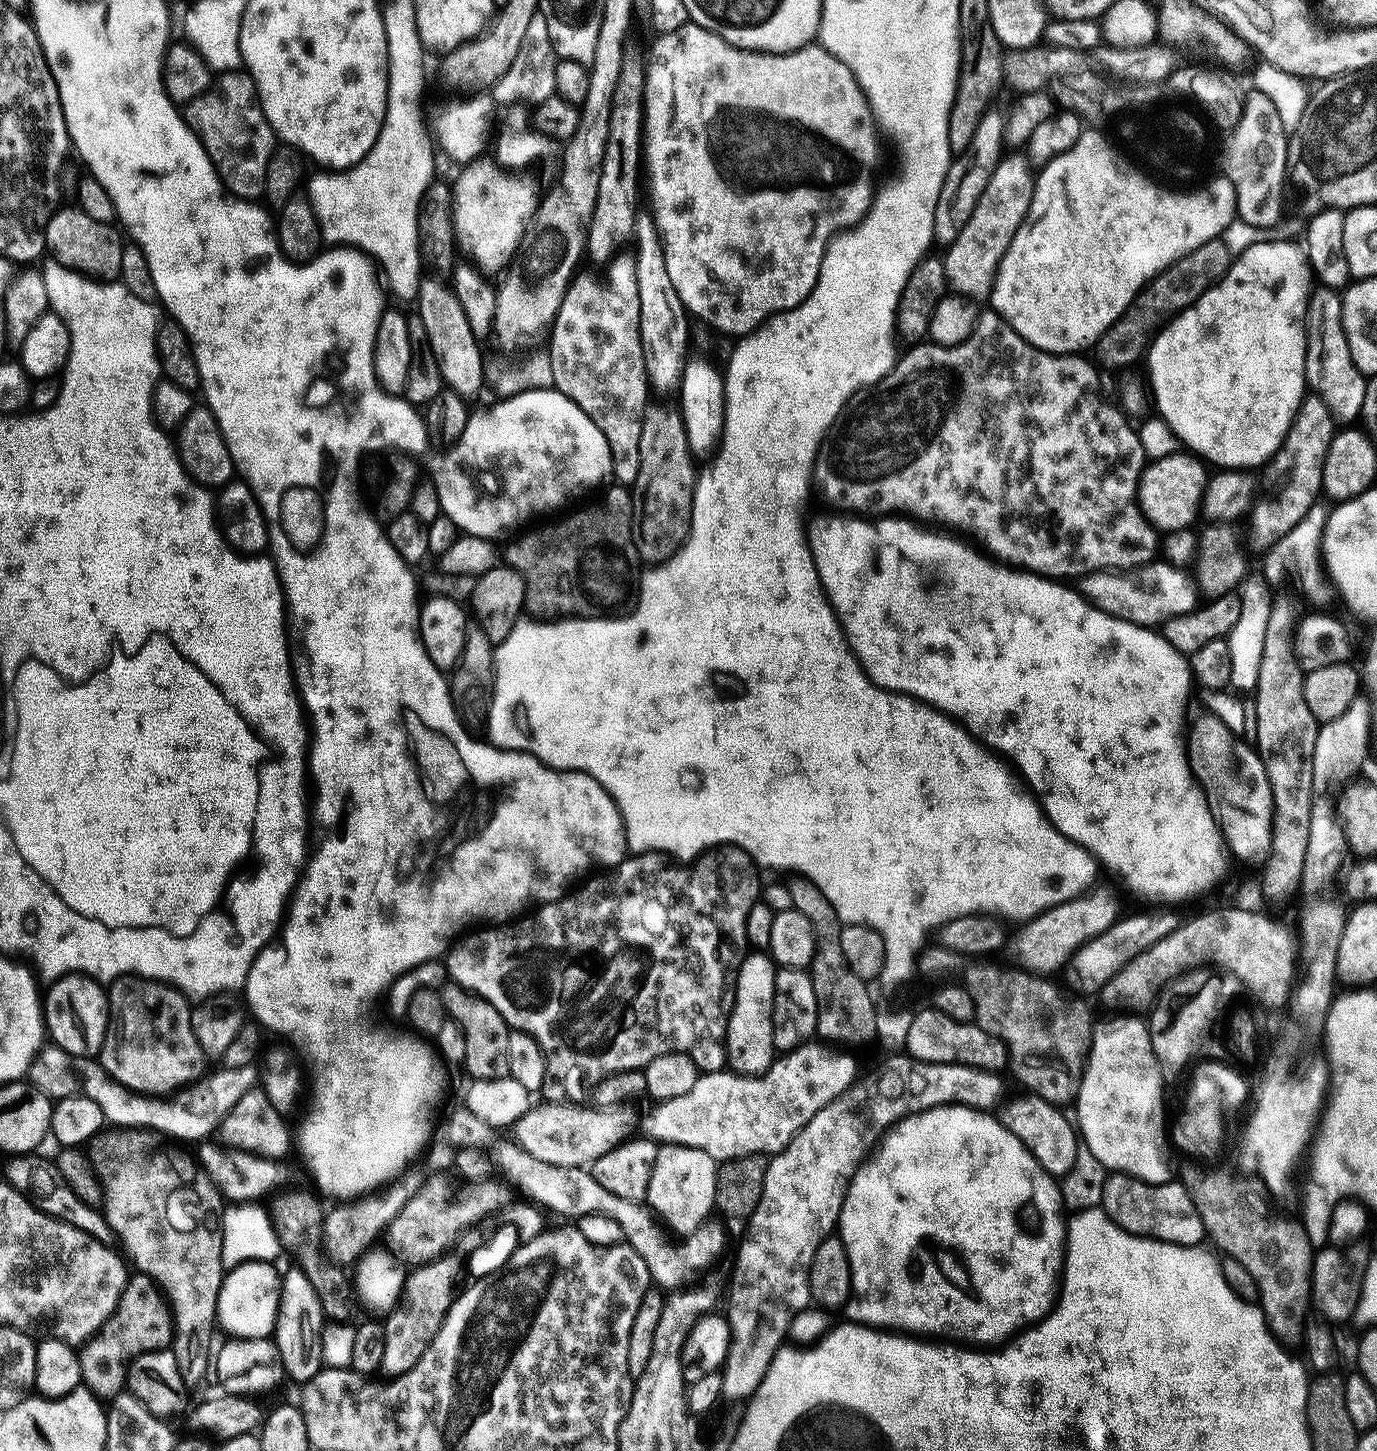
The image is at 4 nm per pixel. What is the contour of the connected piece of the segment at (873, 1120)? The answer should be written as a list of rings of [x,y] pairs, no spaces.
[[[907,1054],[890,1057],[877,1076],[866,1076],[843,1096],[818,1110],[818,1114],[806,1122],[806,1126],[787,1148],[767,1161],[760,1201],[755,1212],[747,1217],[749,1228],[745,1230],[744,1241],[736,1254],[732,1285],[728,1288],[726,1319],[730,1326],[730,1350],[721,1378],[721,1397],[725,1401],[747,1402],[756,1395],[766,1370],[770,1370],[768,1356],[774,1358],[789,1335],[791,1320],[809,1307],[812,1291],[808,1256],[814,1258],[812,1248],[818,1250],[820,1243],[827,1236],[833,1235],[840,1222],[840,1211],[850,1182],[870,1150],[883,1140],[884,1133],[900,1120],[917,1116],[920,1112],[938,1108],[942,1104],[964,1104],[968,1108],[996,1110],[1001,1107],[1000,1099],[1004,1096],[1004,1080],[1000,1072],[988,1072],[984,1068],[971,1068],[965,1064],[931,1064]]]

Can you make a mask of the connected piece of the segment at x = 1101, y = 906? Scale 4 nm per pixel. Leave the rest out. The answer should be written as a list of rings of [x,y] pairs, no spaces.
[[[1093,886],[1079,896],[1055,904],[1050,910],[1033,915],[1023,925],[1016,938],[1016,956],[1027,971],[1037,974],[1056,974],[1060,967],[1067,965],[1084,944],[1106,931],[1111,924],[1121,919],[1120,904],[1108,888]]]

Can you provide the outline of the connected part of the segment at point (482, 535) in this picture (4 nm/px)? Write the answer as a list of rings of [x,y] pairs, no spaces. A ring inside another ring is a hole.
[[[532,386],[526,392],[508,394],[505,397],[505,400],[500,400],[497,404],[482,409],[481,412],[473,411],[469,415],[466,430],[462,430],[462,434],[447,449],[448,461],[440,468],[440,472],[444,476],[434,480],[434,487],[440,499],[441,513],[451,518],[458,525],[459,531],[463,535],[477,536],[482,540],[495,541],[496,536],[510,531],[511,528],[518,527],[519,524],[526,523],[531,516],[540,516],[543,512],[552,512],[555,508],[562,507],[567,500],[572,500],[575,496],[580,496],[583,492],[598,487],[604,479],[609,479],[612,476],[612,455],[610,454],[610,446],[606,442],[606,434],[602,430],[598,430],[598,426],[594,426],[590,414],[586,414],[586,410],[582,410],[577,404],[570,402],[570,398],[566,398],[566,394],[556,391],[555,387],[552,386]]]

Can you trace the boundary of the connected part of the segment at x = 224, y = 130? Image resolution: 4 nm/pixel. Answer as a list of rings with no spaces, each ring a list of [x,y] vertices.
[[[247,70],[221,72],[215,77],[212,87],[207,88],[198,98],[194,98],[183,109],[182,115],[192,128],[192,133],[200,139],[214,170],[220,176],[220,183],[231,195],[241,200],[259,201],[266,186],[266,166],[270,166],[272,153],[278,147],[278,137],[272,131],[270,122],[260,105],[256,83]]]

